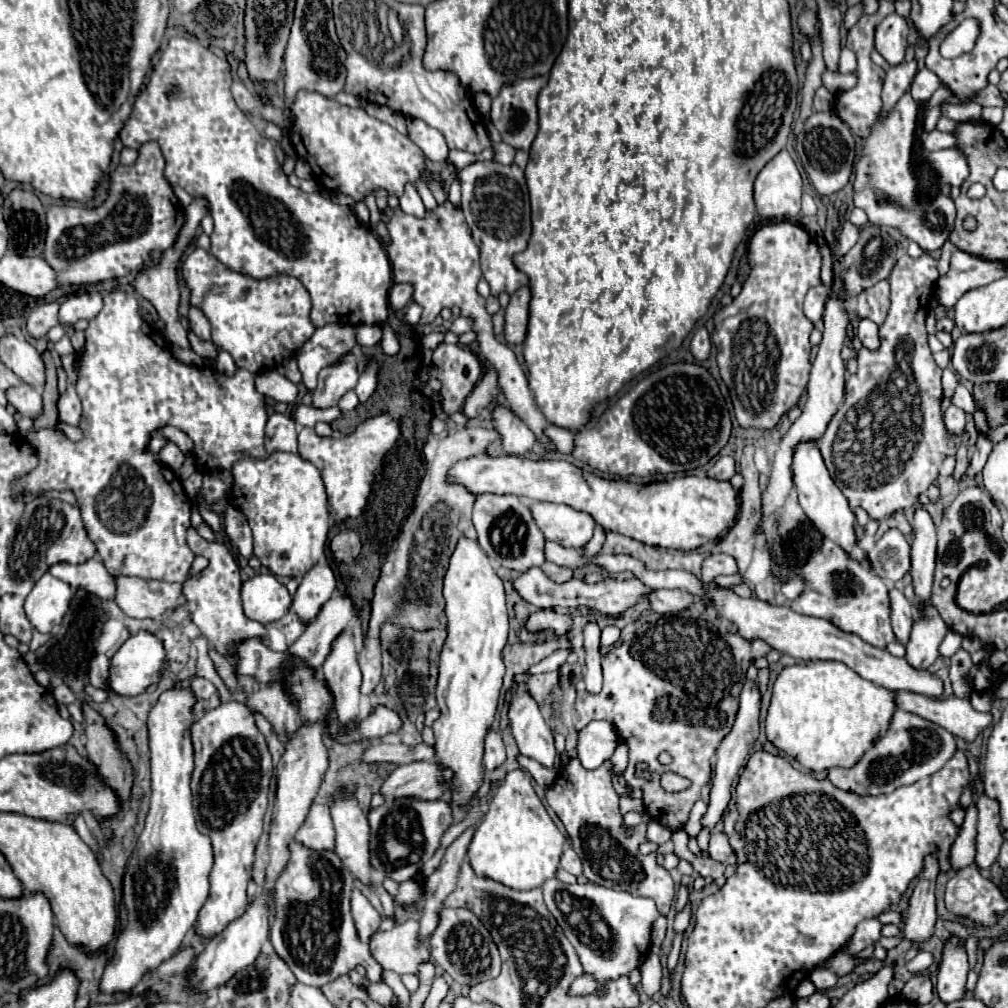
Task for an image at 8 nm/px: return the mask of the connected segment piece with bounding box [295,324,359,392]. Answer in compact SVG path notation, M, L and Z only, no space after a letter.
M325 324L315 330L315 334L303 344L301 356L297 352L297 362L301 360L303 384L313 392L317 386L319 370L337 364L343 356L357 348L355 326L349 324Z

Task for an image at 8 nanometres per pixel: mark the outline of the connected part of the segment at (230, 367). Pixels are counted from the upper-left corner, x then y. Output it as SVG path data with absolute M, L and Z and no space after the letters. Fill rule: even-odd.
M215 346L215 348L217 348L217 370L223 374L233 374L235 372L233 358L227 352L223 352L219 346Z

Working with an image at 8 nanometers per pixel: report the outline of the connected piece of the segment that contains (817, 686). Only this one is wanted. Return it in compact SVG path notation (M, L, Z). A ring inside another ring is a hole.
M813 662L813 664L793 664L783 668L773 686L773 698L767 712L765 734L787 756L795 758L809 770L829 770L829 768L851 768L855 766L863 752L875 744L891 724L891 716L897 710L895 692L863 680L851 668L841 662Z

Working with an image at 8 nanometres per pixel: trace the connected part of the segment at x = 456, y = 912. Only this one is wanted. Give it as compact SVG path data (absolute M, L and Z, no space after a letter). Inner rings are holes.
M443 908L439 912L439 924L435 932L431 934L429 952L435 964L443 972L447 972L455 982L465 984L469 988L479 982L493 980L495 976L499 976L499 968L501 968L499 950L493 944L491 934L481 924L481 920L465 908Z

